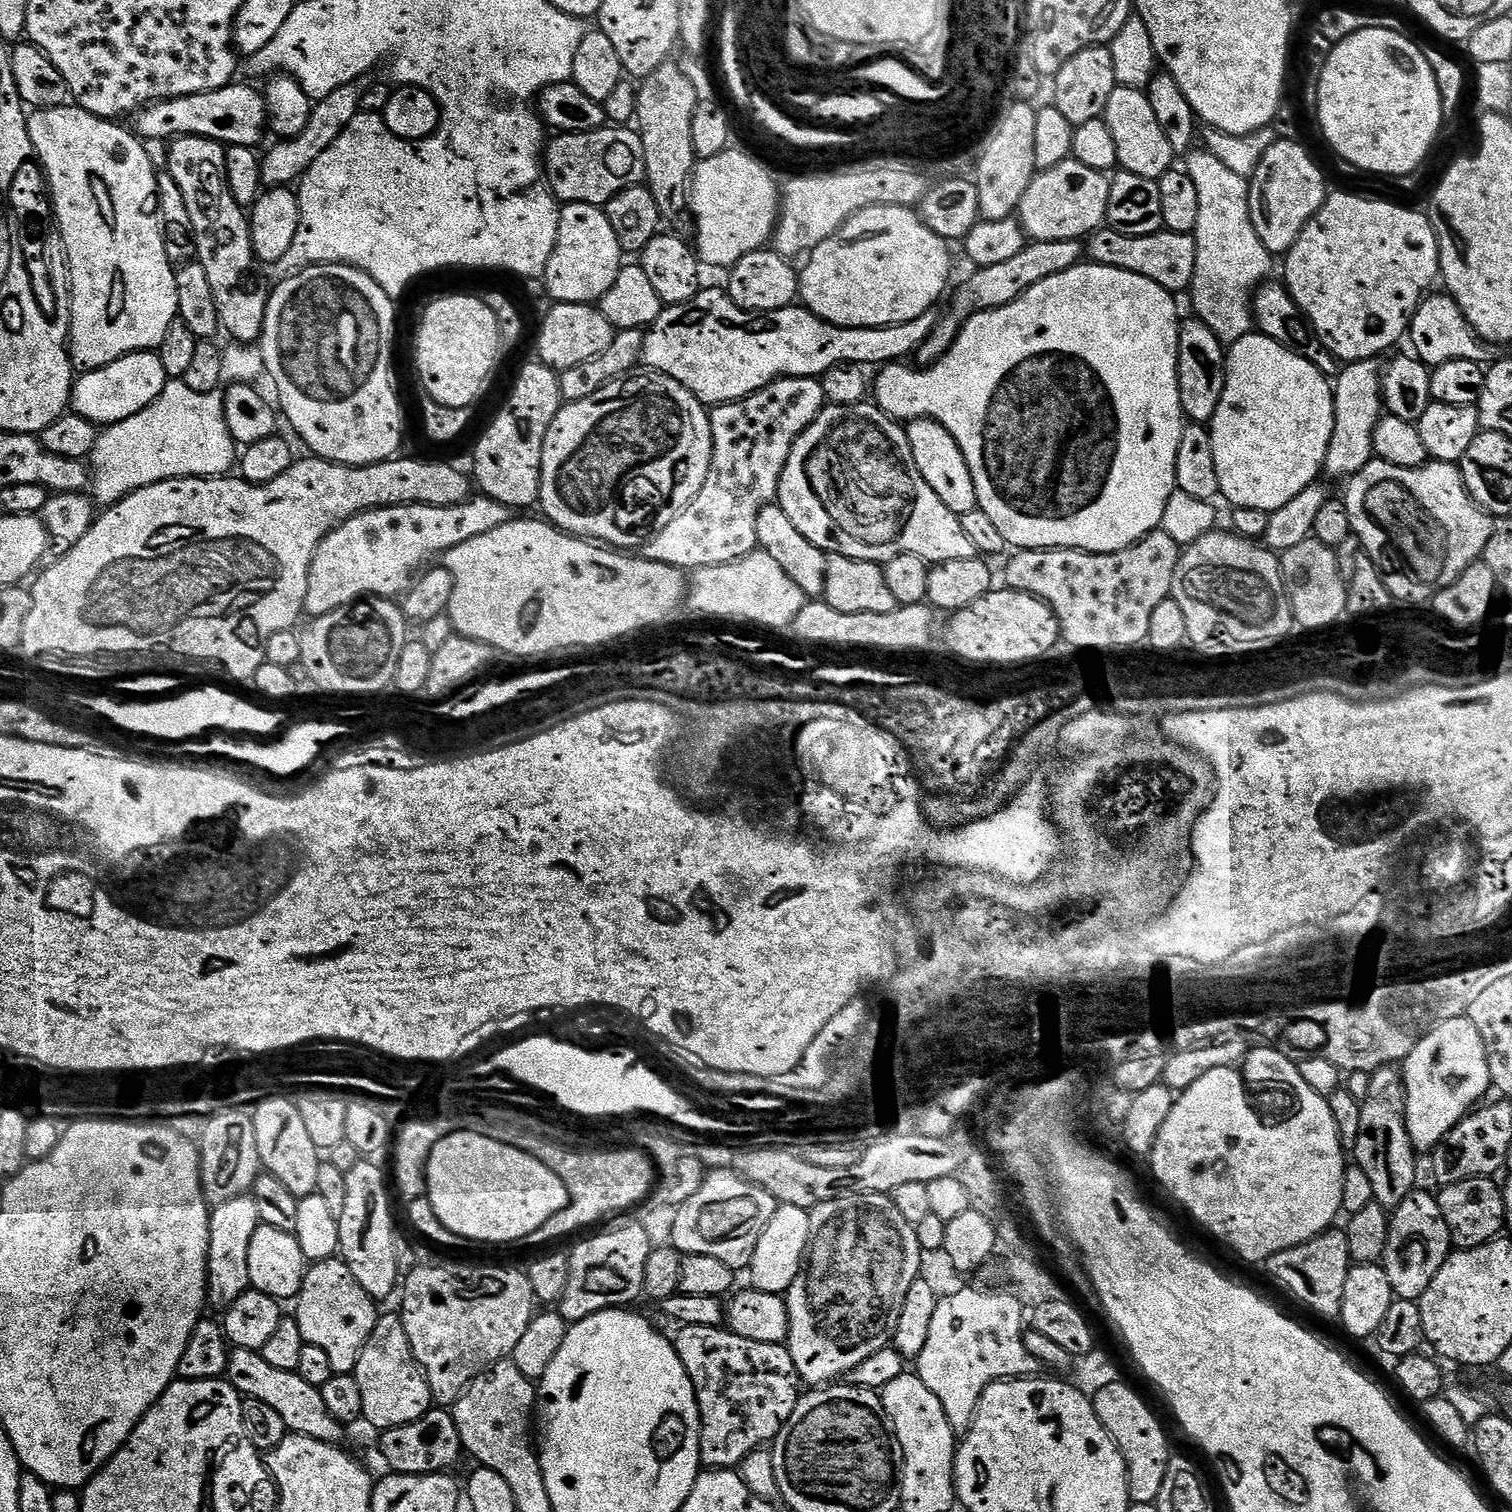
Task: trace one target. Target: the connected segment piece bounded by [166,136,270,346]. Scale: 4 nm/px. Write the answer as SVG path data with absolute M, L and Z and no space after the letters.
M177 136L168 149L166 170L173 176L189 210L195 259L209 278L217 304L219 327L228 331L237 345L255 345L264 329L270 284L260 273L249 217L228 185L225 145L201 136Z

